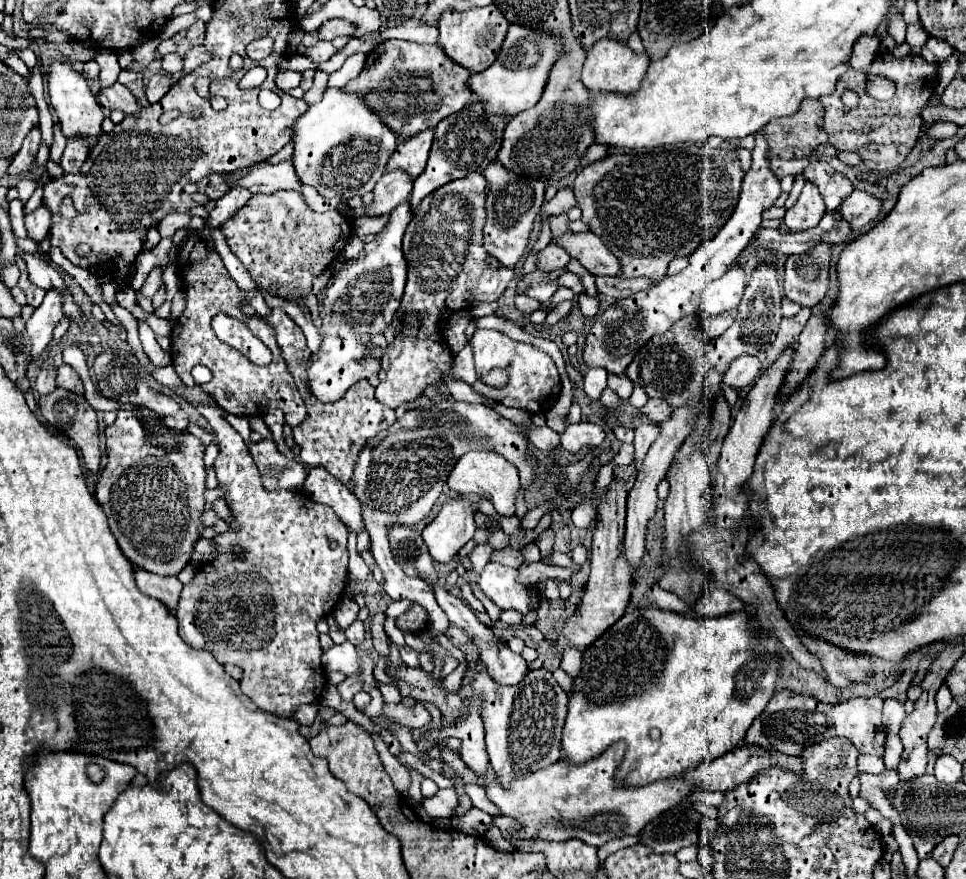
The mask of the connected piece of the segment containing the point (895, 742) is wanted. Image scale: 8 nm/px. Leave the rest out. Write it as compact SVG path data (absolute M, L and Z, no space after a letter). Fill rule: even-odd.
M887 733L885 737L885 769L895 769L899 765L899 757L903 751L903 743L901 737L897 733Z

